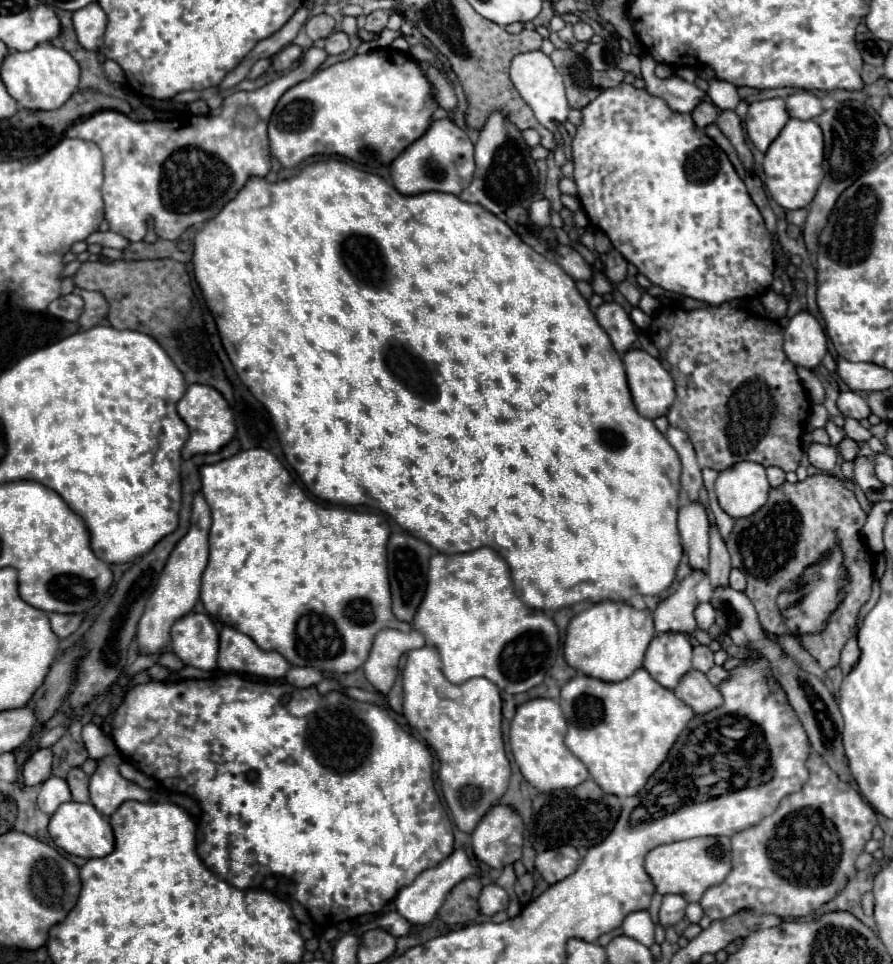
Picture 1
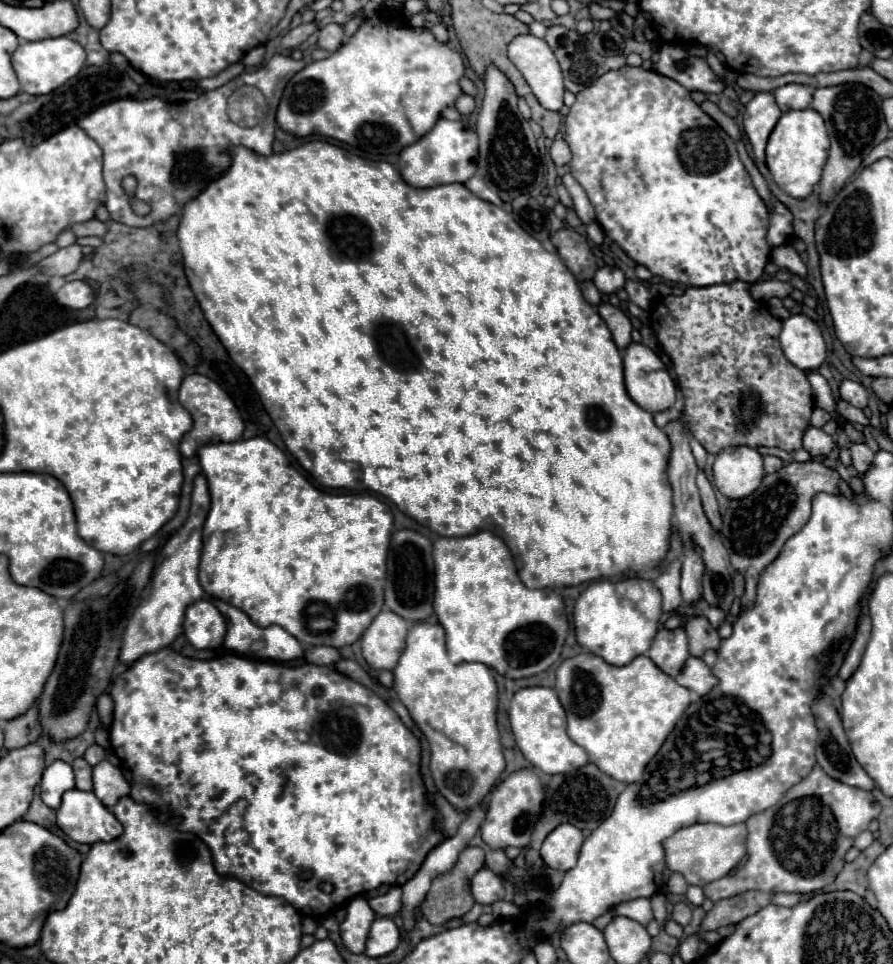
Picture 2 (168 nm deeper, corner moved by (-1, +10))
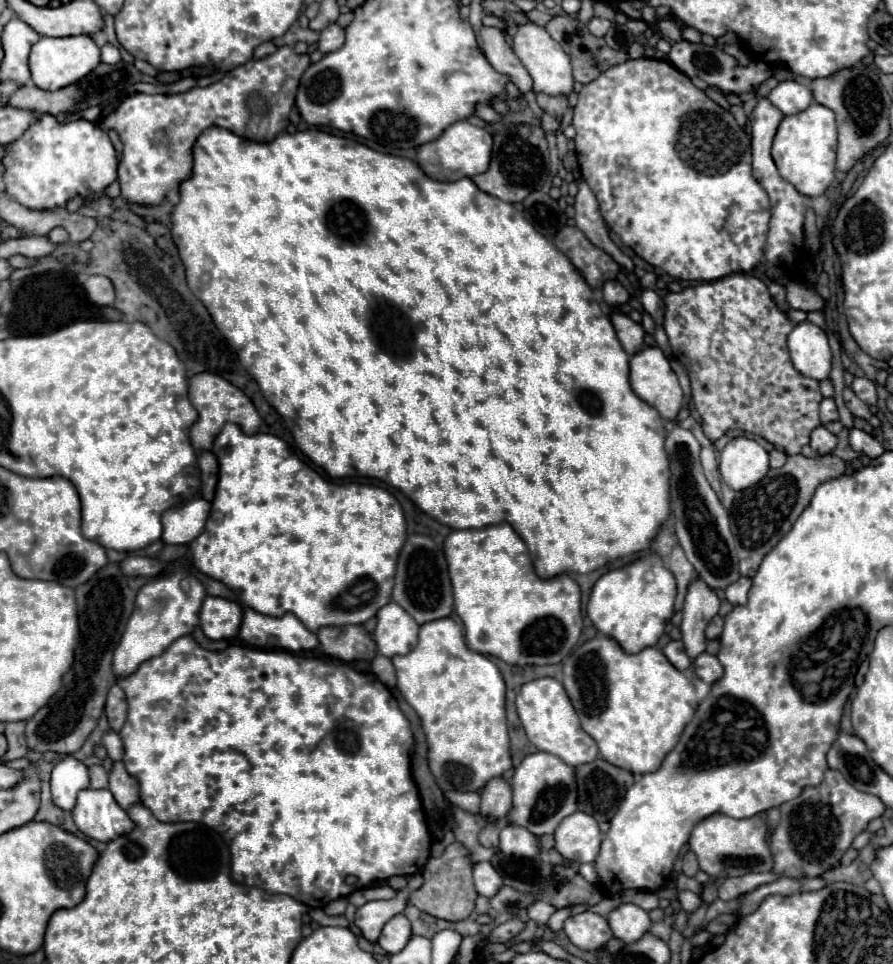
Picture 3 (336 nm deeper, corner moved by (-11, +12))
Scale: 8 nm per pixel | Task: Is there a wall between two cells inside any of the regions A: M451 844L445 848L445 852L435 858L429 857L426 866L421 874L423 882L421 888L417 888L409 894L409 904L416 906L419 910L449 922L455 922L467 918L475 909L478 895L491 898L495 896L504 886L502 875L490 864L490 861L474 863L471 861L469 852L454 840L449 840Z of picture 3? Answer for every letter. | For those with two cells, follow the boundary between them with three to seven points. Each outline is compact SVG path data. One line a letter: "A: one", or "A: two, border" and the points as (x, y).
A: two, border (474, 863), (471, 876), (477, 895)

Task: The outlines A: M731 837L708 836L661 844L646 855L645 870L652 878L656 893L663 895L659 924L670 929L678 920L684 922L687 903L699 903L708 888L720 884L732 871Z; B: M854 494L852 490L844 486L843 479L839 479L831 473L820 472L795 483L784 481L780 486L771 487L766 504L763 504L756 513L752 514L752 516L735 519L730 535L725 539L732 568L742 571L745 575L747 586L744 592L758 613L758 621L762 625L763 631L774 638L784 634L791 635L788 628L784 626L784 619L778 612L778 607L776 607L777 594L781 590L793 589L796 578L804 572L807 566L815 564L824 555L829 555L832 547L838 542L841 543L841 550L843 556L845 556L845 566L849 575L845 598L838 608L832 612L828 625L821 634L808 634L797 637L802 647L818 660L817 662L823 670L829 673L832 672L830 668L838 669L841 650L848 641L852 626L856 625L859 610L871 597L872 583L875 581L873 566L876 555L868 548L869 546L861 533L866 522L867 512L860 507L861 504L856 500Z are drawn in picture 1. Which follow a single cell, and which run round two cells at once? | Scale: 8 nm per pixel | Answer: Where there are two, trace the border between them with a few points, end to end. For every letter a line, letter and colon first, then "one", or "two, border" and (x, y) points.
A: two, border (663, 895), (666, 893), (679, 893), (687, 902)
B: one

